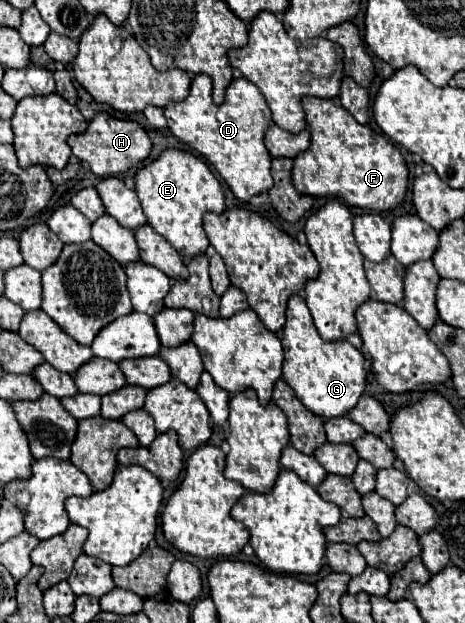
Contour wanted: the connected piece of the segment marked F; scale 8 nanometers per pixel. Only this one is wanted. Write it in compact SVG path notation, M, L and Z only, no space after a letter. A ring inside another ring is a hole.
M306 97L304 111L312 133L310 149L294 159L294 187L302 195L338 197L344 203L368 211L390 211L408 193L408 163L400 149L384 135L360 125L332 99Z

